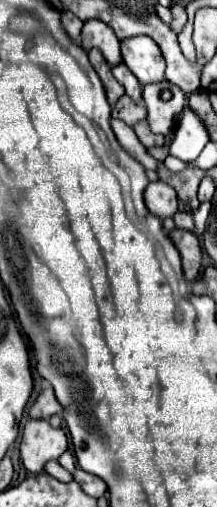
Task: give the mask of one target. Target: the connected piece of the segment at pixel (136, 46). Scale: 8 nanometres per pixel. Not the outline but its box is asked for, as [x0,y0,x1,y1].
[121,37,165,85]

